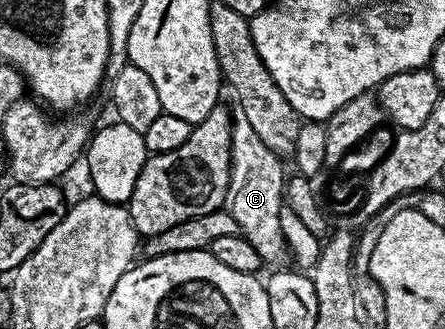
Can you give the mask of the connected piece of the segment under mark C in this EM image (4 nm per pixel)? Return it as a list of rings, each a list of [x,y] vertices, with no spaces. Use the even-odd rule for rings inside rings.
[[[239,110],[232,112],[232,169],[228,183],[226,210],[238,222],[240,232],[258,250],[261,261],[276,260],[285,255],[286,245],[280,229],[280,209],[285,199],[286,175],[281,157],[273,154],[254,134],[254,126],[246,122],[246,114]]]

